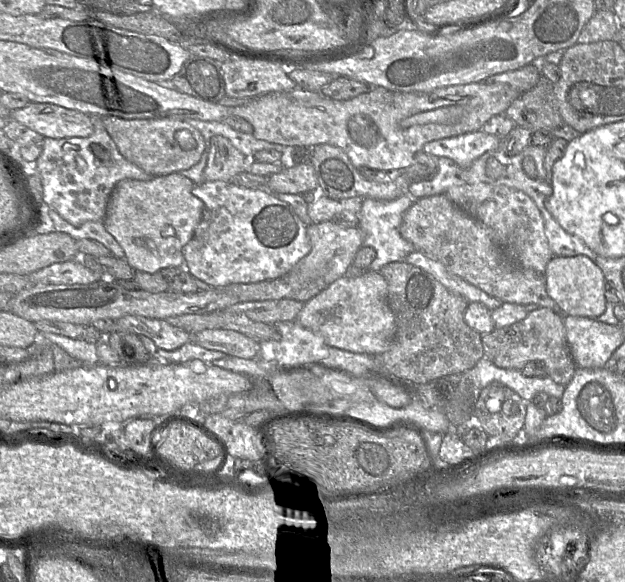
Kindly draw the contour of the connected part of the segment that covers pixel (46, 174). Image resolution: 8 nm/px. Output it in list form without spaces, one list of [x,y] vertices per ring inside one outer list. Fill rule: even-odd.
[[[90,116],[93,132],[87,137],[43,138],[42,152],[35,162],[36,173],[39,175],[43,200],[68,223],[79,226],[87,221],[103,221],[107,212],[109,197],[114,187],[123,180],[149,180],[151,175],[127,160],[117,149],[115,143],[106,132],[101,117]]]

